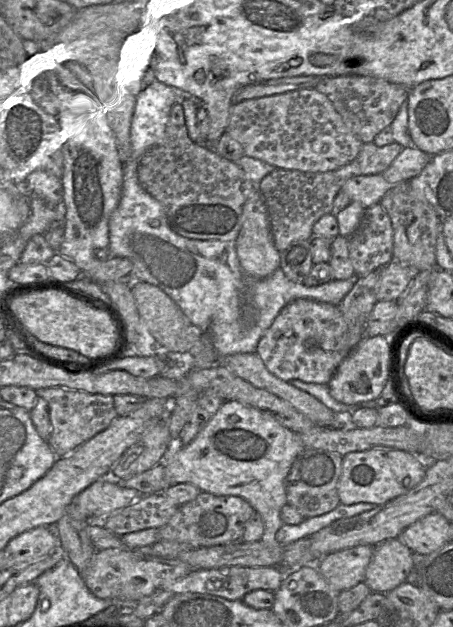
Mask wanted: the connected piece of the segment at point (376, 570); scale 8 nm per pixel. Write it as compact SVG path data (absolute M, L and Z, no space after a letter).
M399 539L374 546L364 583L372 592L387 593L407 581L414 569L412 551Z

